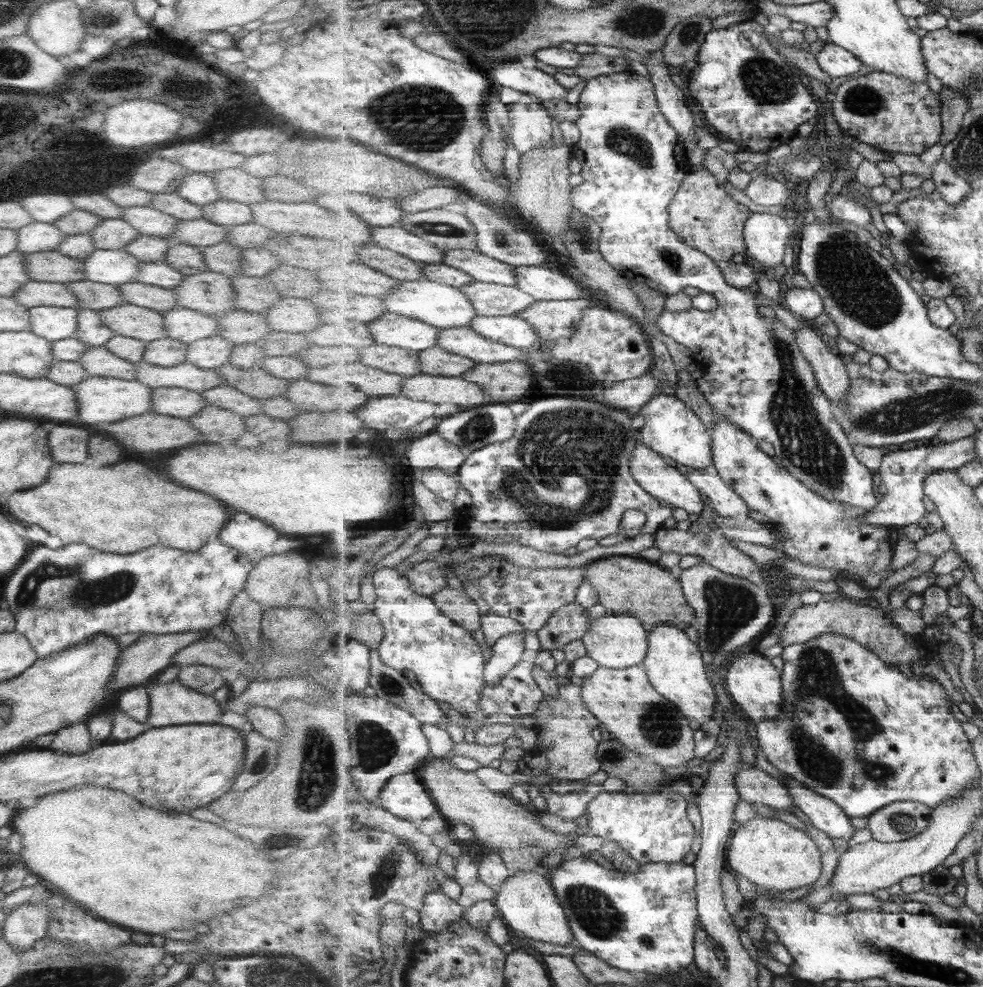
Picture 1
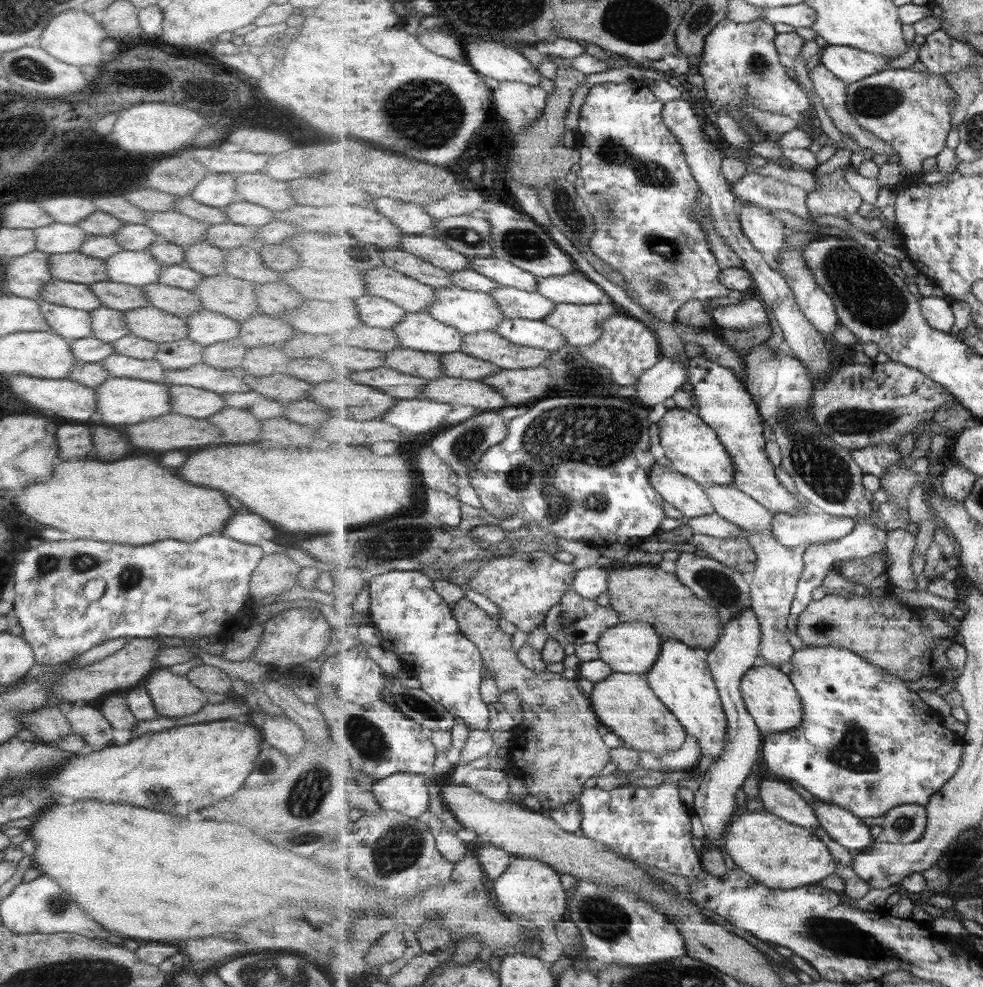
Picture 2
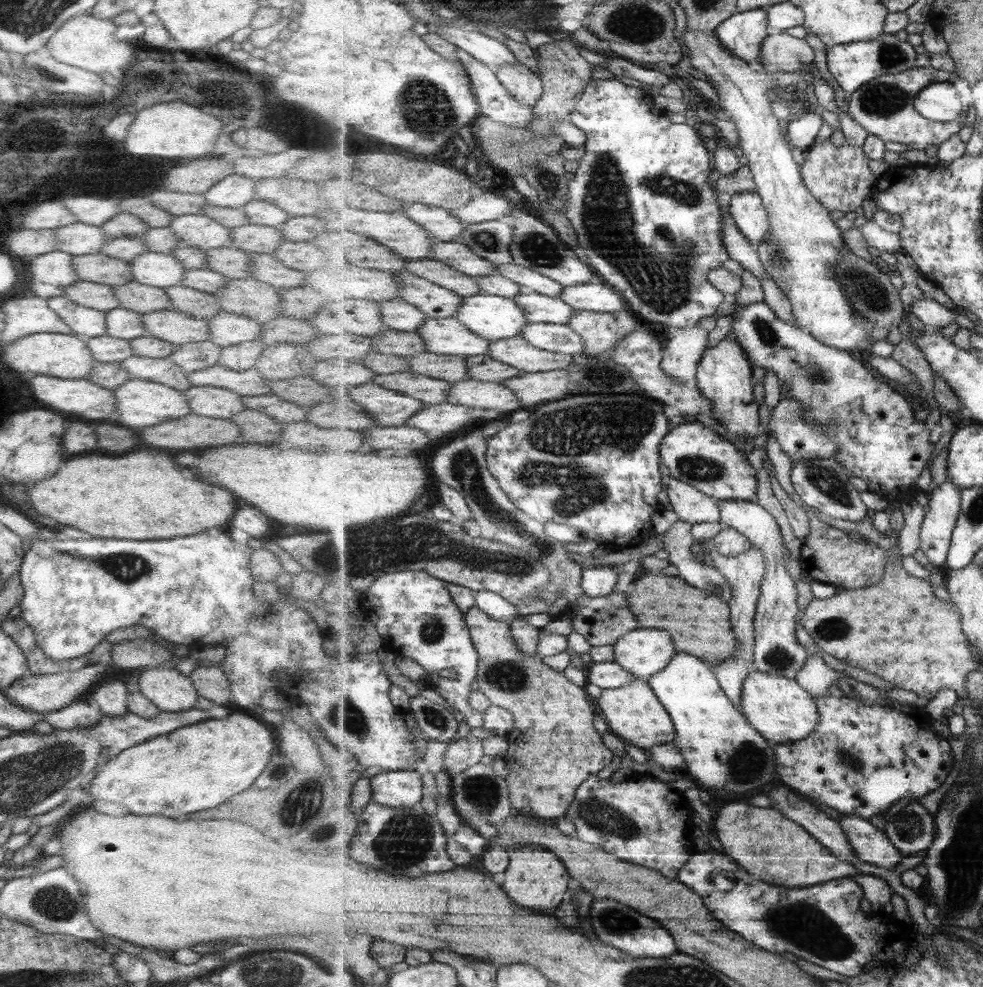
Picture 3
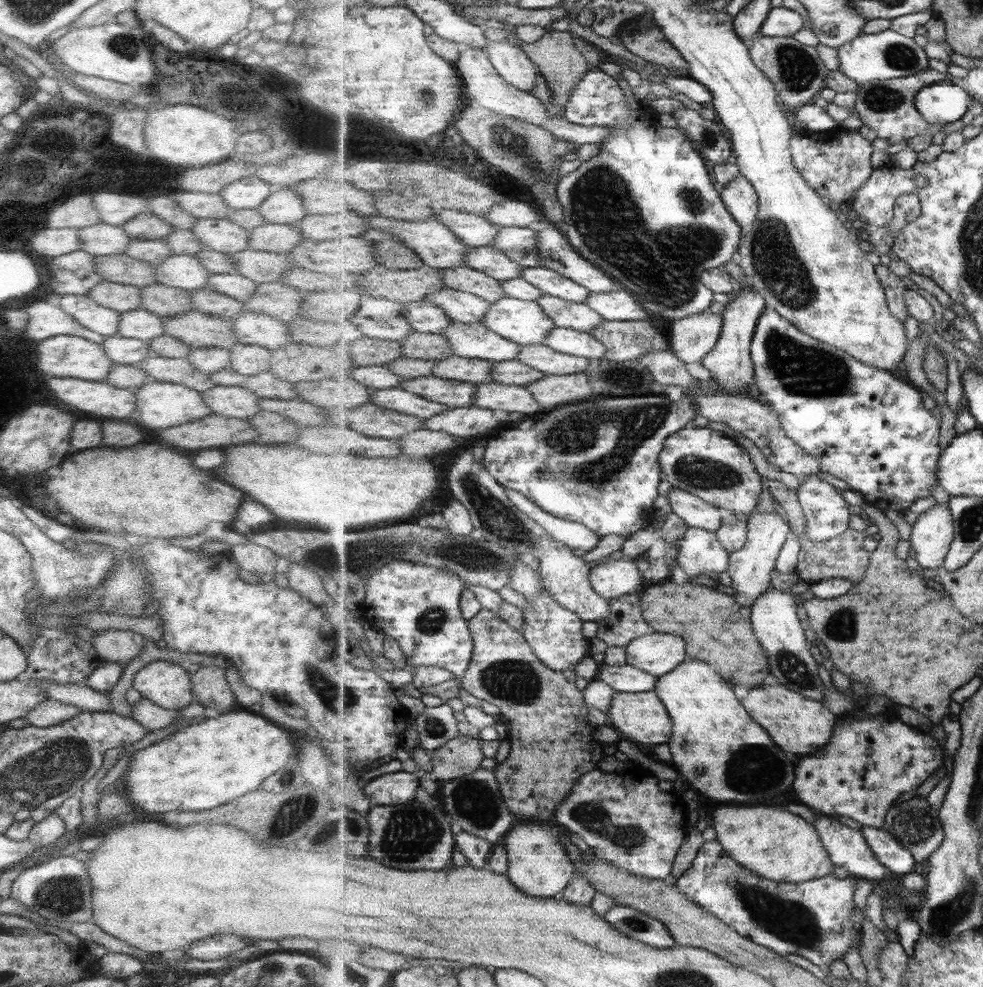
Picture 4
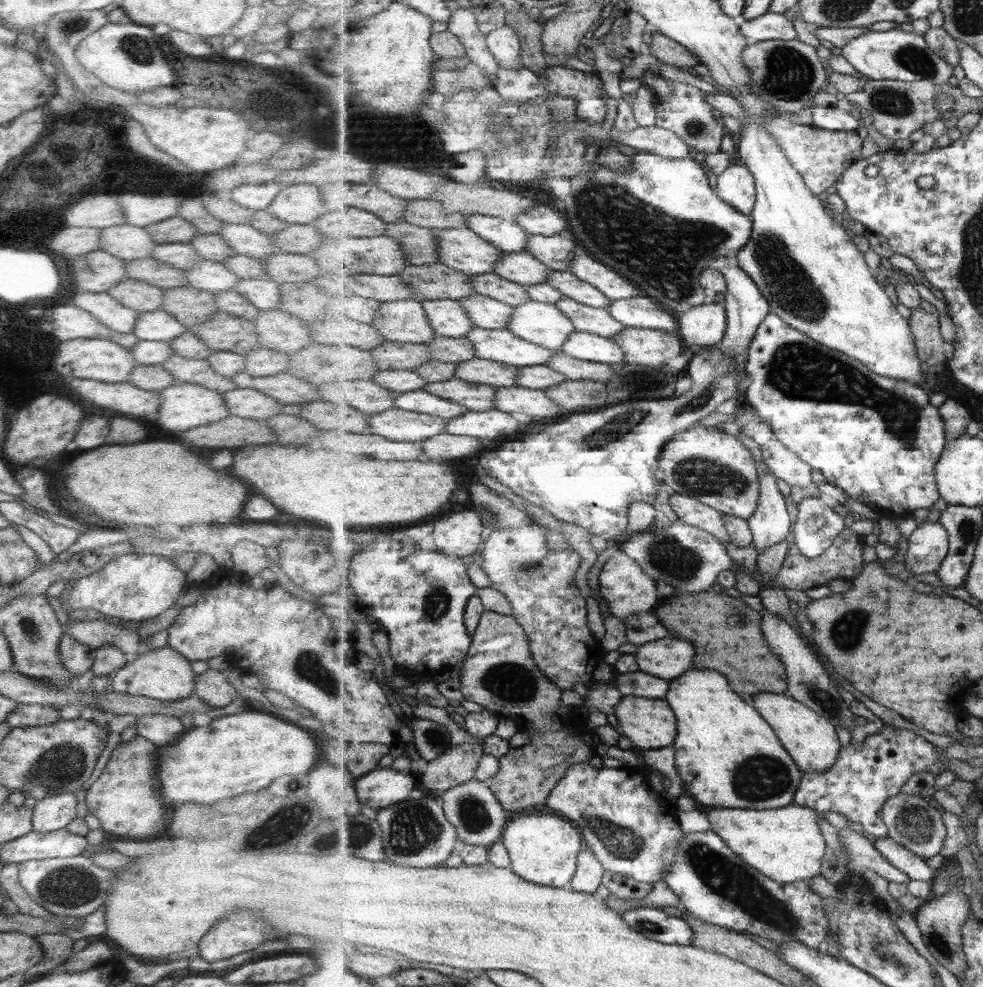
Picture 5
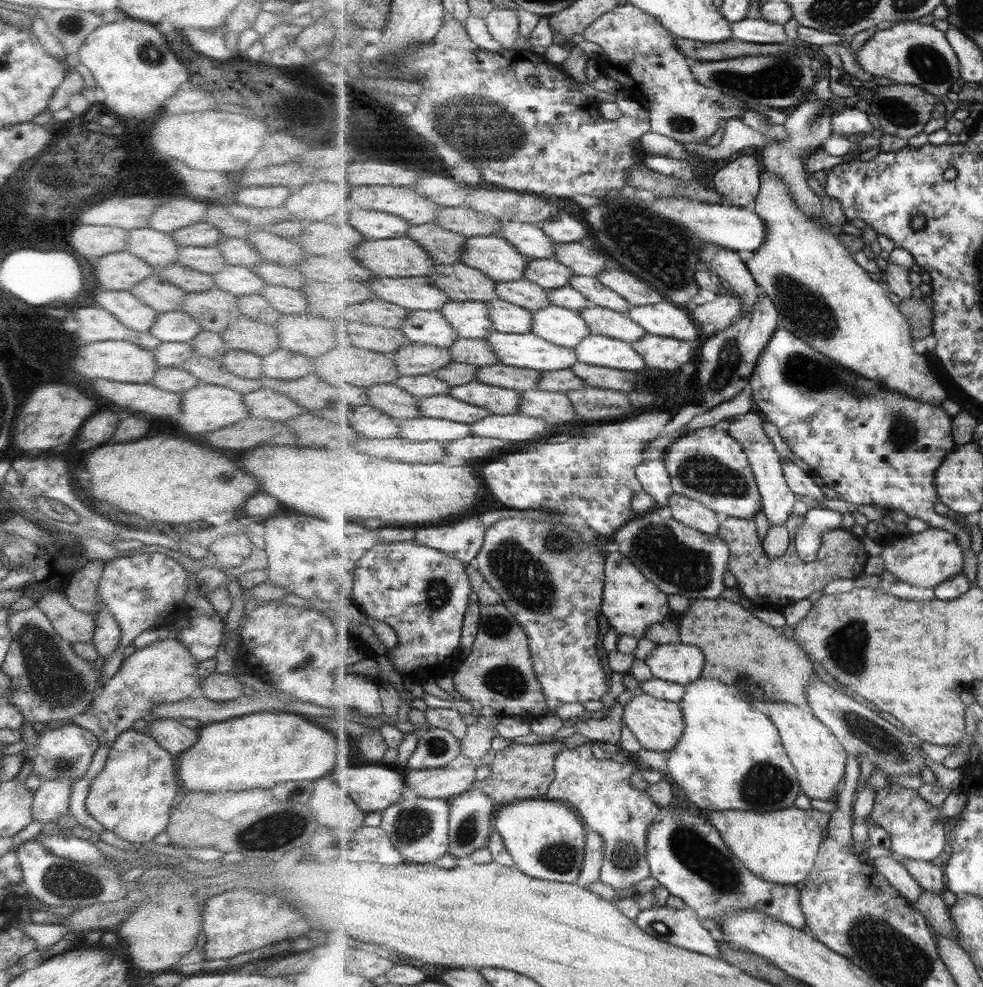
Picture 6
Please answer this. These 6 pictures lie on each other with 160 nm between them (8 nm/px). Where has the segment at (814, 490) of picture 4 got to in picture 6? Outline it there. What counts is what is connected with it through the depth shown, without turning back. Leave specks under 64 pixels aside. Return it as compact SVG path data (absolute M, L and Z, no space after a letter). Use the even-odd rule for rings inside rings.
M821 507L808 509L803 524L795 535L794 545L804 561L817 560L823 544L823 532L841 529L843 513Z

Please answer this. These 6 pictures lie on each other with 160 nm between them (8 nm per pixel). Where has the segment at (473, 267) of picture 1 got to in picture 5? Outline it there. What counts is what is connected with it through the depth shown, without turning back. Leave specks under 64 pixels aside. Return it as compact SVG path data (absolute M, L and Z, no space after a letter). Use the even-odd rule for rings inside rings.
M553 271L549 273L548 283L557 287L564 296L572 298L581 304L592 306L593 308L609 308L613 302L606 294L603 294L592 284L577 278L569 271Z

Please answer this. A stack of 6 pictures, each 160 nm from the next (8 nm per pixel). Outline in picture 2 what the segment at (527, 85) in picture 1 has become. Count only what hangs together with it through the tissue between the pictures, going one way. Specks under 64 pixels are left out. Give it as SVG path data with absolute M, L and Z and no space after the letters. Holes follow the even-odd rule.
M467 36L467 38L461 38L461 40L466 50L469 64L479 72L480 75L490 76L495 80L499 80L501 83L504 80L512 80L513 82L524 82L529 86L539 86L539 84L541 84L541 80L543 80L541 72L525 58L516 46L491 39L469 38L469 36Z

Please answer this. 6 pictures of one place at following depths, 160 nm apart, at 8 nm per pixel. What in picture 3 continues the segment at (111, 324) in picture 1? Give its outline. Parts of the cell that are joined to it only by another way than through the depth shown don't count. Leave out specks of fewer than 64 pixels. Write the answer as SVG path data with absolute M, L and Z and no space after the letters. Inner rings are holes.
M160 310L140 315L143 336L173 346L209 340L207 320L197 320L175 310Z

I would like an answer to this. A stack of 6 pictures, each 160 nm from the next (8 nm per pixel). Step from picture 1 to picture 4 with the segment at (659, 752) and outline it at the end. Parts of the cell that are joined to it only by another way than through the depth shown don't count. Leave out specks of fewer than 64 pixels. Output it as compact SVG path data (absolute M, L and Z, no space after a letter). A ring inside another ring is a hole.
M654 691L618 692L615 694L607 714L612 726L624 738L637 742L649 749L655 745L668 744L673 736L674 725L671 715L663 705L661 698Z

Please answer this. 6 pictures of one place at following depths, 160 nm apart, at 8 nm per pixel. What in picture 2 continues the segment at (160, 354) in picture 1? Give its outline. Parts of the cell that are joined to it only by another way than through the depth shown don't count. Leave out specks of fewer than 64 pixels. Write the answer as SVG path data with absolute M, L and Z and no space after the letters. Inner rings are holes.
M188 339L173 340L157 345L154 359L164 370L183 370L201 363L202 347Z

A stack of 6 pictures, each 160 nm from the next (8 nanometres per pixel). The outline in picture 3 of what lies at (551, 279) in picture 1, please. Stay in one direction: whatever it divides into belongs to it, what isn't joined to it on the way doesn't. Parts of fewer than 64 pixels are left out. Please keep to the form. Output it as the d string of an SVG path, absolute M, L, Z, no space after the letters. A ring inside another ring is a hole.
M599 275L587 284L566 286L560 298L577 310L617 312L630 308L622 294Z

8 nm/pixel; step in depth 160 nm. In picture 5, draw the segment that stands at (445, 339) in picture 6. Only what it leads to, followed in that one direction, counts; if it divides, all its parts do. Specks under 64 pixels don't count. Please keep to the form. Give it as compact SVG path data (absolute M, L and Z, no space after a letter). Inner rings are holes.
M422 301L382 302L372 325L387 341L429 344L439 335L431 327Z

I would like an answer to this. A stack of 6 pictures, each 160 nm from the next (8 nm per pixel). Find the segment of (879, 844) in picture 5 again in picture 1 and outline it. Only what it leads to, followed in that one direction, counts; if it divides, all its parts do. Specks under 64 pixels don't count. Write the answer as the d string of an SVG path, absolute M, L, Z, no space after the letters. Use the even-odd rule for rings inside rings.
M787 774L784 785L793 795L795 807L798 807L817 828L830 838L848 840L853 836L855 828L850 817L833 800L822 796L812 788Z

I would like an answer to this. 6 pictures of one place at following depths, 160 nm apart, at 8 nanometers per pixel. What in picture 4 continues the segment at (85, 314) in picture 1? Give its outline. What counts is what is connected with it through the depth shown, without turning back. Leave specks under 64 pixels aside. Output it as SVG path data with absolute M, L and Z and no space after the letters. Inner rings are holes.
M139 308L120 313L117 328L118 336L141 340L143 343L163 335L162 317Z

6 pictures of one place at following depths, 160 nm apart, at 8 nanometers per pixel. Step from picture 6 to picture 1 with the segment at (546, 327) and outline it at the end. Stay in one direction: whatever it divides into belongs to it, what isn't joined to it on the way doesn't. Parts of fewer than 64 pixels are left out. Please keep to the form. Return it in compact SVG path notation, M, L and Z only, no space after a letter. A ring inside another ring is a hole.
M429 279L402 281L396 289L380 296L389 313L400 314L422 321L439 330L465 328L473 326L473 320L479 316L469 297L460 288L441 284Z

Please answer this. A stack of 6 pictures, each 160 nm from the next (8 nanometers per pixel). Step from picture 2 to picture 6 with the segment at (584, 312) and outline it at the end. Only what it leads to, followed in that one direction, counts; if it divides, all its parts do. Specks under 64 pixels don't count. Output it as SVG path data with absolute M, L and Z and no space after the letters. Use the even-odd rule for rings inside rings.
M645 334L641 340L632 342L646 360L646 366L665 370L691 370L693 360L701 348L702 340L684 341L665 336Z

